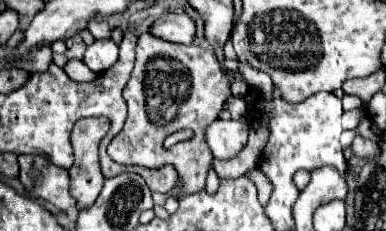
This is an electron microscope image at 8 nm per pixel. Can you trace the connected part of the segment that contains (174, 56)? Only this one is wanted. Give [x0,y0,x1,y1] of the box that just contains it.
[108,31,230,197]

